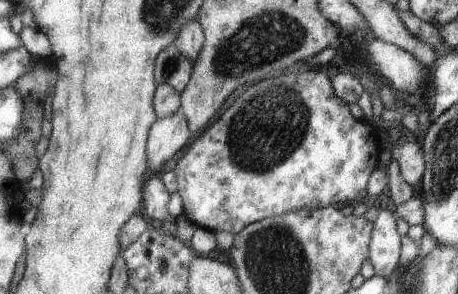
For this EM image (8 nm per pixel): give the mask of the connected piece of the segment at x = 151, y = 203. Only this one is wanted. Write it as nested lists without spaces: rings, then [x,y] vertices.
[[[150,172],[144,184],[144,204],[141,214],[149,221],[151,219],[168,220],[171,216],[167,211],[169,193],[163,181]]]

